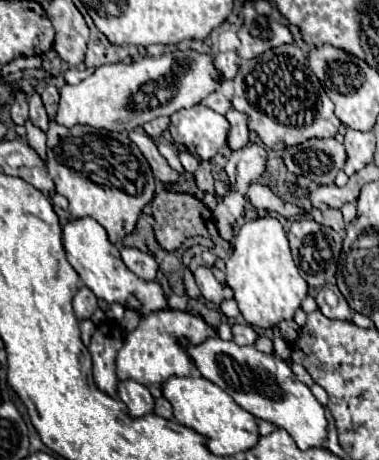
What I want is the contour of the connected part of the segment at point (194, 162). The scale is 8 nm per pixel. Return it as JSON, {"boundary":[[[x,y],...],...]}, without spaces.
{"boundary":[[[181,148],[179,151],[179,159],[184,166],[185,171],[194,174],[199,168],[201,162],[196,159],[192,154],[188,153],[185,148]]]}

